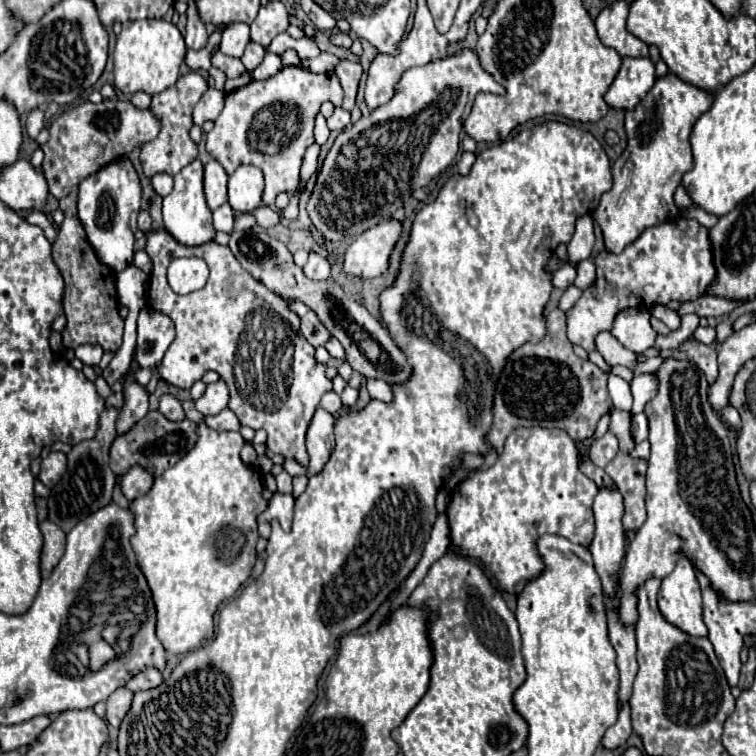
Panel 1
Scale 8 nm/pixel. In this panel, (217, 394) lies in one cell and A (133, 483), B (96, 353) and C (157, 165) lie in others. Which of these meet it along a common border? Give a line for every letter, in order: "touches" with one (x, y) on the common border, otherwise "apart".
A: apart
B: apart
C: apart

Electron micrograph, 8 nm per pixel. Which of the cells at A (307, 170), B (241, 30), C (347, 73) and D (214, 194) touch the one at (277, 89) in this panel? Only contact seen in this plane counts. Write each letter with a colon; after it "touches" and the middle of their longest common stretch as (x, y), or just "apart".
A: touches (302, 158)
B: apart
C: touches (340, 86)
D: touches (220, 165)

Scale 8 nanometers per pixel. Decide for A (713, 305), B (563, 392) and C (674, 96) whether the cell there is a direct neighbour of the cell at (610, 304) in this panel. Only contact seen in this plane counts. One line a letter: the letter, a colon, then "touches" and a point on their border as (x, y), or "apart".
A: touches (692, 299)
B: touches (566, 329)
C: touches (640, 235)

